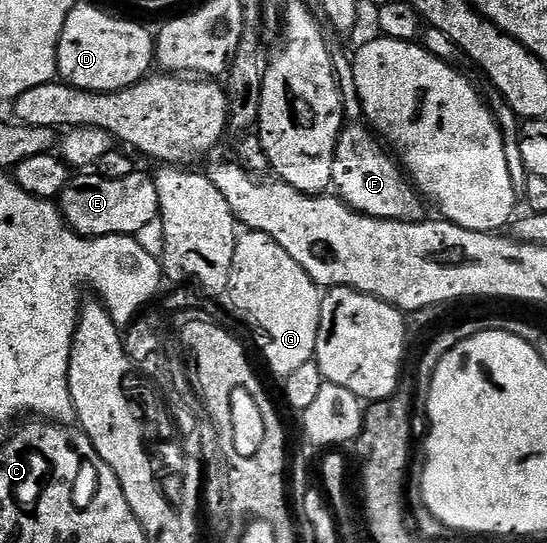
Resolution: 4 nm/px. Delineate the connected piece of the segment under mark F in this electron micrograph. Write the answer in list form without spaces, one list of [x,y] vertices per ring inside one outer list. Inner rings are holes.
[[[363,125],[344,126],[339,135],[331,178],[334,194],[344,203],[348,203],[357,213],[368,215],[373,219],[398,223],[420,222],[424,218],[424,200],[418,190],[405,178],[400,164],[388,154],[384,144],[366,126],[363,126],[364,128],[359,126]]]

